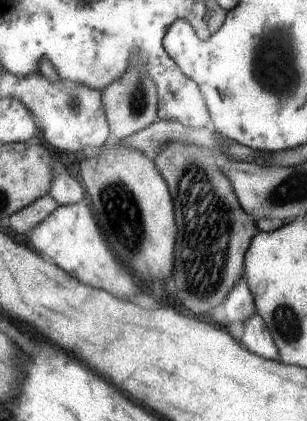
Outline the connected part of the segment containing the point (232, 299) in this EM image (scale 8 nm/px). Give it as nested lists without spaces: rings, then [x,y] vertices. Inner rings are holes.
[[[244,272],[220,304],[217,315],[227,326],[235,326],[240,331],[243,322],[253,313],[256,313],[255,301]]]

